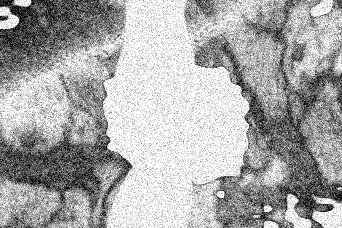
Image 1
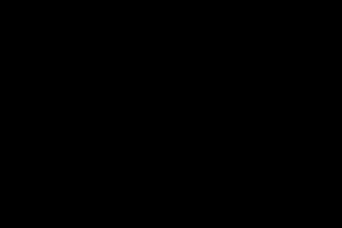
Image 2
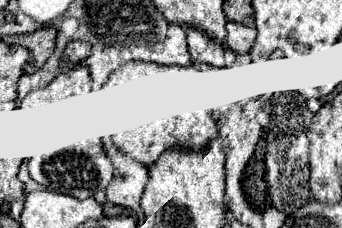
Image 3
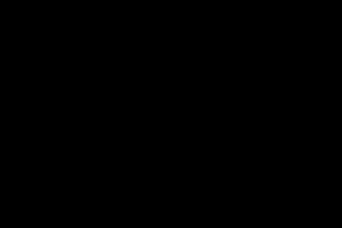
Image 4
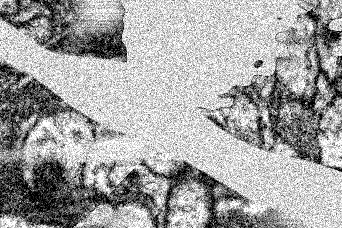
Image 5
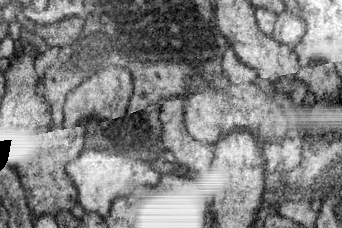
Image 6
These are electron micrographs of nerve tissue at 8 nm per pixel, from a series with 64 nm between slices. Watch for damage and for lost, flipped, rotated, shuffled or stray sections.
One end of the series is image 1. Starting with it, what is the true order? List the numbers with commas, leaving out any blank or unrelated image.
1, 5, 6, 3

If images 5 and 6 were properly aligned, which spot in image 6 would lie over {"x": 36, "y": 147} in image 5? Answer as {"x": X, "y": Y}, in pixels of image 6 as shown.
{"x": 78, "y": 106}

